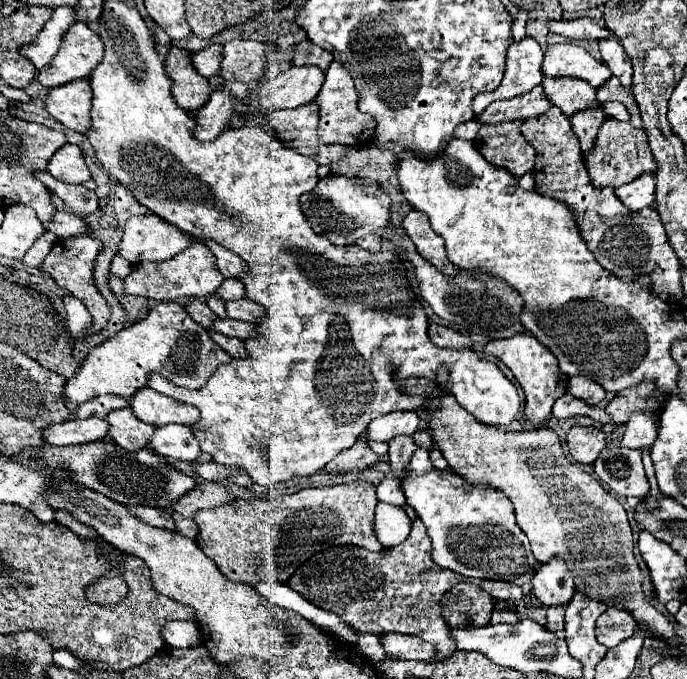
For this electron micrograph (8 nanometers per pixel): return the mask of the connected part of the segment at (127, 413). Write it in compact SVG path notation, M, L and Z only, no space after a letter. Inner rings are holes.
M129 407L111 411L107 415L107 421L111 425L109 437L127 451L137 451L149 445L149 439L153 437L153 431L155 431L151 423L137 419Z

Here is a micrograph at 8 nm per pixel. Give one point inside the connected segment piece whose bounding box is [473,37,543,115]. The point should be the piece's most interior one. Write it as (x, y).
(523, 68)

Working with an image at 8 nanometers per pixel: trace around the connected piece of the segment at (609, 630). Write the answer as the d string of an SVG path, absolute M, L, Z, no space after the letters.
M607 609L599 619L597 619L597 641L605 647L615 647L623 639L631 637L637 629L635 619L621 609Z

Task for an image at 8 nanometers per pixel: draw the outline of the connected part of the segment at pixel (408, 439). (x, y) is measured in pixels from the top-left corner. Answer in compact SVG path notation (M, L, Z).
M401 435L397 439L389 441L389 465L391 465L391 475L395 477L405 477L407 475L407 465L409 465L412 454L417 450L412 436Z

